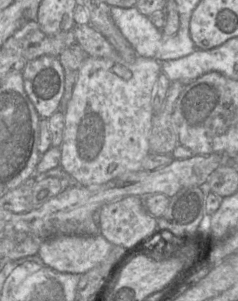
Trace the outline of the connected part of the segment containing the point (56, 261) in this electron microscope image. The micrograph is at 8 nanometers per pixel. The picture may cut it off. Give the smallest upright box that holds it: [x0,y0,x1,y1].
[38,235,114,275]

